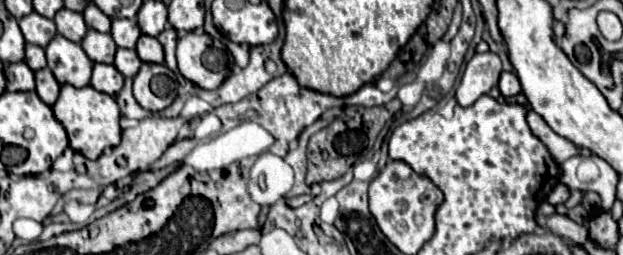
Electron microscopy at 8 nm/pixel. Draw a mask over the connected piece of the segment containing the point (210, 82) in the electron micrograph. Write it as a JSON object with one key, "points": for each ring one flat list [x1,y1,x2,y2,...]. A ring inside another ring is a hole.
{"points":[[184,33,178,39,178,49,176,49,176,57,178,57,178,69,180,73,192,81,194,85,198,85,200,89,218,89,228,73,230,73,230,63,218,63,218,71,210,71,204,63,204,53,212,47,212,37,206,33]]}

